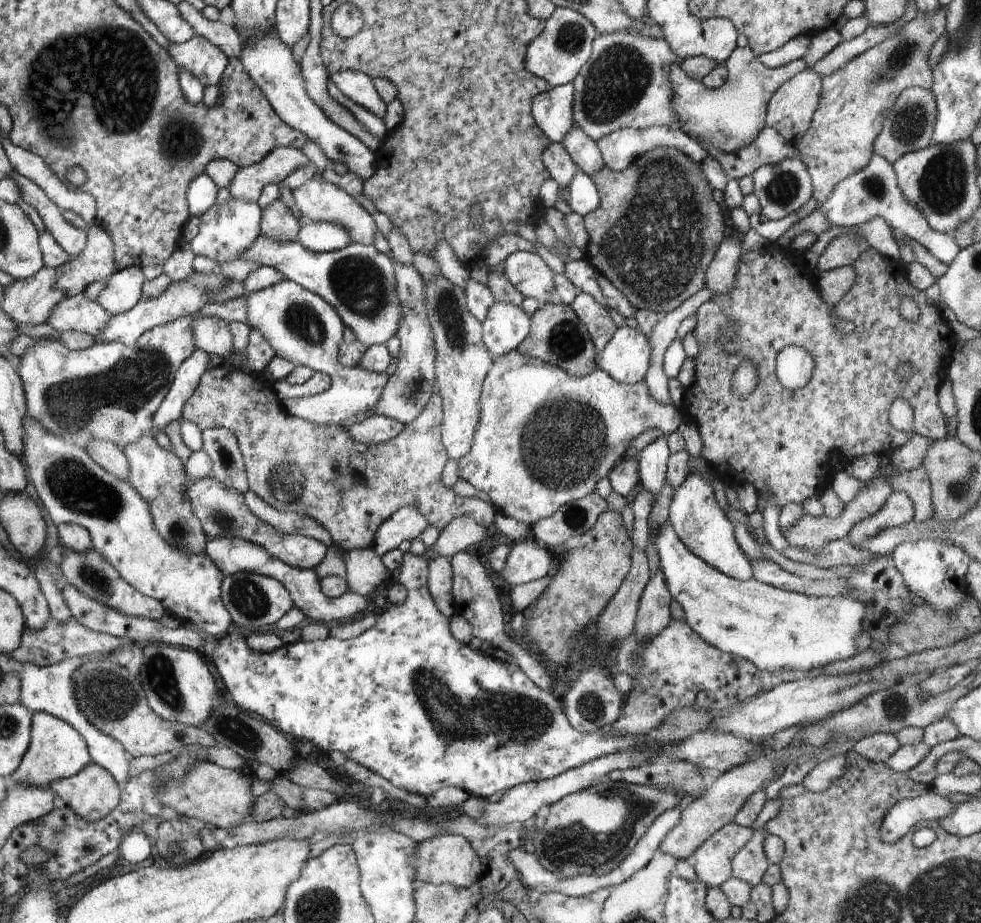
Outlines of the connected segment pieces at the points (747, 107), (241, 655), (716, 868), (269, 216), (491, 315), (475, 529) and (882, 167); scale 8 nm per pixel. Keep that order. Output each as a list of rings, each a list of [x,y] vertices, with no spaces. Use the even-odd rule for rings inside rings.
[[[749,47],[736,48],[730,54],[728,78],[723,86],[710,89],[701,82],[694,81],[686,75],[684,70],[676,66],[676,61],[670,68],[670,82],[674,88],[674,112],[682,122],[679,130],[692,136],[700,145],[702,142],[712,144],[722,152],[736,152],[744,146],[749,146],[754,138],[765,128],[766,108],[772,94],[780,89],[784,82],[788,82],[798,72],[809,68],[804,60],[796,60],[780,66],[767,68],[760,63],[760,58]]]
[[[410,552],[404,553],[404,561],[399,570],[396,571],[392,576],[392,581],[398,584],[402,584],[406,588],[408,596],[404,604],[390,604],[387,608],[382,609],[382,612],[376,615],[376,623],[366,630],[363,634],[360,634],[357,638],[352,640],[340,641],[336,638],[328,637],[326,640],[318,640],[316,642],[294,642],[294,644],[288,644],[288,646],[282,646],[274,652],[268,652],[268,654],[260,654],[260,652],[254,652],[247,642],[246,634],[240,634],[240,632],[232,632],[232,634],[226,634],[219,637],[216,642],[216,646],[213,650],[213,655],[210,657],[220,678],[226,686],[226,690],[230,693],[232,702],[236,706],[240,706],[243,710],[248,710],[251,714],[260,717],[265,722],[268,722],[271,726],[274,726],[277,730],[280,730],[284,735],[289,736],[293,741],[299,742],[314,742],[318,748],[326,753],[332,753],[334,751],[341,752],[345,754],[346,760],[352,761],[358,766],[364,766],[376,774],[380,774],[381,778],[396,786],[396,788],[402,788],[410,794],[418,794],[418,796],[426,797],[438,790],[442,790],[446,787],[456,788],[465,792],[468,792],[471,796],[476,796],[482,799],[488,799],[492,794],[504,790],[505,792],[515,788],[517,785],[527,784],[527,783],[538,783],[540,781],[549,780],[568,772],[568,770],[574,770],[578,766],[584,766],[588,762],[598,760],[604,756],[612,756],[612,754],[624,754],[624,752],[632,752],[634,747],[644,750],[646,758],[648,758],[648,763],[652,763],[655,759],[661,760],[686,760],[694,766],[698,766],[702,770],[711,772],[717,772],[719,774],[726,773],[726,770],[734,769],[735,767],[744,764],[748,760],[754,758],[760,758],[762,753],[768,754],[771,750],[771,741],[767,740],[746,740],[744,738],[738,738],[730,734],[720,732],[720,730],[714,730],[714,728],[708,728],[708,730],[702,730],[702,732],[696,732],[692,736],[688,736],[686,740],[682,742],[668,742],[666,744],[654,744],[654,740],[650,740],[650,734],[619,734],[610,728],[610,730],[605,730],[604,728],[598,728],[594,732],[580,732],[576,728],[573,728],[564,714],[563,703],[556,700],[549,692],[544,692],[540,690],[536,684],[520,668],[513,662],[498,662],[494,660],[492,656],[486,656],[484,652],[480,650],[474,650],[470,648],[469,644],[463,644],[458,642],[456,638],[452,636],[450,632],[451,618],[446,618],[438,606],[434,604],[434,598],[430,595],[429,584],[428,584],[428,574],[429,568],[426,558],[414,556]],[[456,672],[464,672],[464,676],[468,676],[468,686],[476,684],[478,688],[482,687],[482,690],[476,690],[474,692],[474,700],[470,704],[462,704],[462,700],[458,698],[458,694],[454,694],[454,690],[464,690],[462,686],[454,684],[450,678],[456,676]],[[432,716],[442,716],[440,718],[440,724],[434,724],[434,718]],[[758,748],[761,748],[761,754],[754,754]]]
[[[726,824],[712,834],[687,860],[692,864],[697,878],[709,888],[718,888],[732,877],[734,856],[752,838],[751,828]]]
[[[278,198],[261,210],[260,231],[266,238],[278,238],[278,242],[294,242],[298,239],[301,227],[298,218],[290,208]]]
[[[494,302],[482,327],[483,342],[496,358],[517,349],[526,339],[532,330],[532,318],[514,302]]]
[[[460,516],[454,518],[444,530],[439,533],[439,538],[432,550],[440,558],[450,559],[458,552],[464,552],[487,538],[486,527],[479,526],[472,518]]]
[[[872,154],[872,159],[866,168],[842,180],[834,188],[830,198],[826,198],[826,202],[818,205],[817,210],[826,216],[830,224],[838,228],[854,228],[878,216],[886,222],[888,228],[898,230],[904,236],[916,240],[943,264],[953,263],[961,250],[951,235],[930,228],[930,224],[922,216],[920,210],[914,208],[910,202],[906,202],[902,190],[898,188],[897,173],[894,172],[893,165],[880,154]]]

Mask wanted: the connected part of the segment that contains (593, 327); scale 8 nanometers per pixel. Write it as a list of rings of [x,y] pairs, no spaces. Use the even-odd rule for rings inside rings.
[[[577,287],[576,290],[578,294],[576,294],[576,298],[574,298],[570,308],[574,310],[574,314],[586,326],[588,334],[590,334],[590,338],[592,338],[592,342],[594,342],[594,347],[596,348],[596,357],[598,357],[598,354],[610,342],[610,338],[612,338],[612,334],[614,334],[617,326],[606,308],[600,306],[590,294],[582,292]]]

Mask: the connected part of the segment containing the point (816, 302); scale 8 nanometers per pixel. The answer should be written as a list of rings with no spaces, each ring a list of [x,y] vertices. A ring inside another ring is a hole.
[[[783,241],[772,243],[771,246],[764,248],[760,254],[756,252],[746,252],[746,254],[741,255],[740,264],[738,266],[738,272],[736,274],[736,284],[730,292],[726,294],[718,294],[718,296],[712,296],[708,302],[700,306],[700,309],[694,315],[696,318],[695,330],[693,331],[694,338],[698,341],[699,352],[696,354],[694,360],[694,384],[690,384],[690,388],[685,390],[683,394],[683,400],[680,405],[680,413],[683,417],[688,416],[700,430],[700,436],[702,436],[702,456],[710,462],[710,465],[713,466],[714,472],[718,479],[722,482],[727,483],[728,485],[733,485],[737,488],[740,484],[752,484],[758,492],[760,492],[760,498],[758,498],[758,508],[756,508],[756,513],[748,515],[748,526],[750,526],[750,532],[752,532],[752,537],[760,544],[766,544],[767,538],[764,534],[762,528],[762,510],[766,506],[766,494],[772,494],[774,500],[776,500],[776,507],[782,509],[786,504],[797,503],[804,504],[808,498],[814,498],[814,496],[819,496],[820,492],[823,489],[826,489],[828,486],[831,486],[833,480],[833,468],[830,464],[830,456],[832,452],[840,454],[842,456],[845,464],[854,460],[854,458],[860,458],[860,456],[867,456],[868,454],[884,454],[886,458],[889,458],[894,450],[898,450],[904,446],[904,444],[909,443],[910,438],[914,435],[922,436],[928,438],[930,441],[942,440],[942,438],[947,438],[948,428],[946,427],[946,418],[942,411],[939,408],[939,388],[942,386],[942,383],[946,380],[948,366],[955,351],[955,346],[957,344],[957,339],[955,338],[954,332],[952,331],[951,324],[942,318],[940,310],[936,305],[930,305],[926,303],[925,294],[923,291],[918,290],[912,286],[909,280],[906,280],[906,268],[900,261],[892,261],[882,254],[878,253],[878,250],[870,248],[870,246],[865,246],[861,248],[858,253],[857,260],[853,263],[853,270],[857,274],[854,278],[854,284],[852,288],[842,296],[842,300],[834,306],[826,304],[818,286],[814,283],[814,269],[808,268],[804,256],[796,256],[792,254],[790,249],[787,248],[786,244]],[[904,297],[912,297],[917,303],[917,306],[920,310],[920,321],[918,323],[910,322],[902,317],[900,313],[900,303]],[[834,316],[838,320],[844,320],[844,322],[852,322],[854,324],[854,332],[850,336],[844,336],[840,334],[834,326],[832,326],[832,320]],[[728,324],[738,324],[738,330],[736,334],[732,336],[732,342],[736,346],[736,352],[734,354],[728,354],[722,344],[720,344],[720,338],[724,336],[724,330],[728,328]],[[786,346],[800,346],[803,350],[806,350],[810,357],[813,360],[813,370],[808,384],[804,388],[796,388],[796,390],[788,390],[780,384],[780,380],[776,377],[776,358],[778,352],[785,348]],[[742,360],[750,360],[754,362],[756,366],[756,372],[758,372],[758,384],[756,388],[752,390],[750,396],[746,398],[738,398],[734,392],[732,392],[732,374],[734,370],[740,366]],[[902,362],[908,362],[912,364],[912,374],[908,378],[898,378],[898,366]],[[896,398],[904,398],[910,406],[912,406],[912,411],[914,412],[913,416],[913,426],[912,432],[901,432],[892,427],[889,420],[889,411],[892,405],[892,402]]]

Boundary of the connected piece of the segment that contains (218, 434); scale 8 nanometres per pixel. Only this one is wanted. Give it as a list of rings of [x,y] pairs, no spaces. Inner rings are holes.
[[[213,427],[201,431],[203,451],[211,458],[211,476],[225,487],[238,490],[242,495],[249,491],[243,455],[238,438],[232,430]]]

